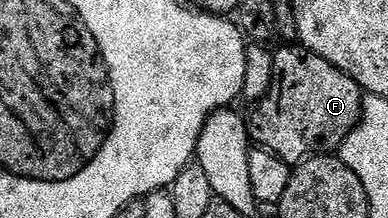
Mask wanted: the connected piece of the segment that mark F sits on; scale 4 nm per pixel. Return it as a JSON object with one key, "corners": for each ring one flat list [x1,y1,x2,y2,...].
{"corners":[[292,43,283,47,285,49,277,48,272,54,274,59,272,86,264,100,255,106,256,125,254,121,250,137,257,146,269,149,271,153,281,157,287,165,295,167,315,153,335,154,339,150,341,143,348,138,350,131,354,131,354,127,360,121,366,94,353,77,346,75,317,53,311,53,308,49,297,47]]}

